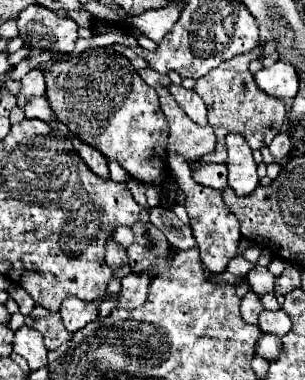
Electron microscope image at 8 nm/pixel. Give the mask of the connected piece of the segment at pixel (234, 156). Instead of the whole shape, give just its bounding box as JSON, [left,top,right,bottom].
[227,132,259,196]

